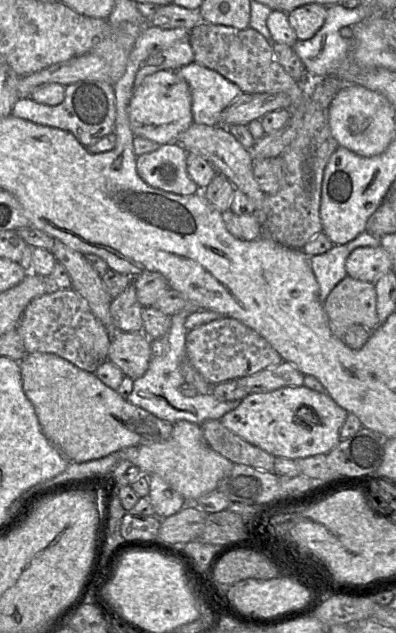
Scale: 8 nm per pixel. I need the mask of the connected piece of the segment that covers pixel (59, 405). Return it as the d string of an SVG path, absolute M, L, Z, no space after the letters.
M28 353L19 362L23 390L33 403L42 432L69 461L82 463L133 446L167 441L173 424L132 405L92 372L49 353Z

